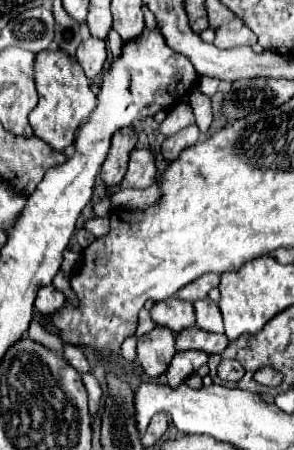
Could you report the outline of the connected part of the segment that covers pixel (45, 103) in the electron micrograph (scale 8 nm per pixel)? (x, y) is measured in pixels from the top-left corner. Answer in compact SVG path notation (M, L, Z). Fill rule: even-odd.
M44 49L34 57L34 79L40 101L30 113L30 125L34 133L54 149L64 151L74 143L78 127L90 117L96 107L96 95L80 67L80 63L62 49Z

